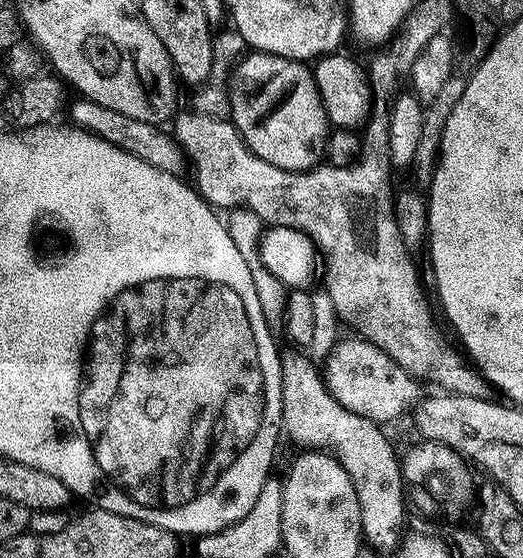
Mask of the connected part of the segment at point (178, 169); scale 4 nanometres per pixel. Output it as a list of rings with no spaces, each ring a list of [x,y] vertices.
[[[78,99],[78,102],[73,105],[74,102],[68,109],[69,120],[79,128],[87,129],[108,143],[126,149],[132,155],[136,155],[136,159],[144,159],[144,163],[152,163],[152,167],[160,167],[160,171],[168,171],[168,175],[173,177],[182,177],[185,174],[185,169],[187,171],[186,150],[167,130],[167,134],[162,130],[165,128],[161,124],[144,123],[144,119],[128,119],[128,115],[108,111],[108,107],[100,107],[95,101]]]

